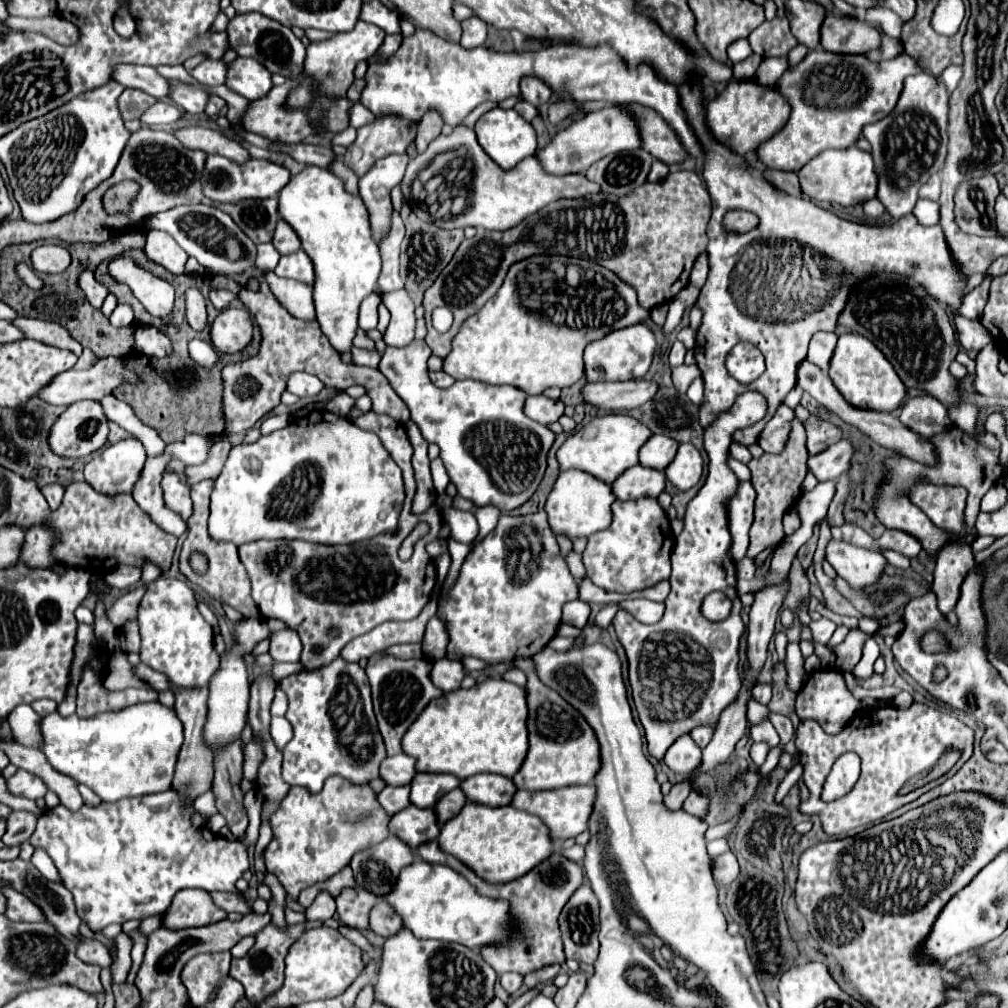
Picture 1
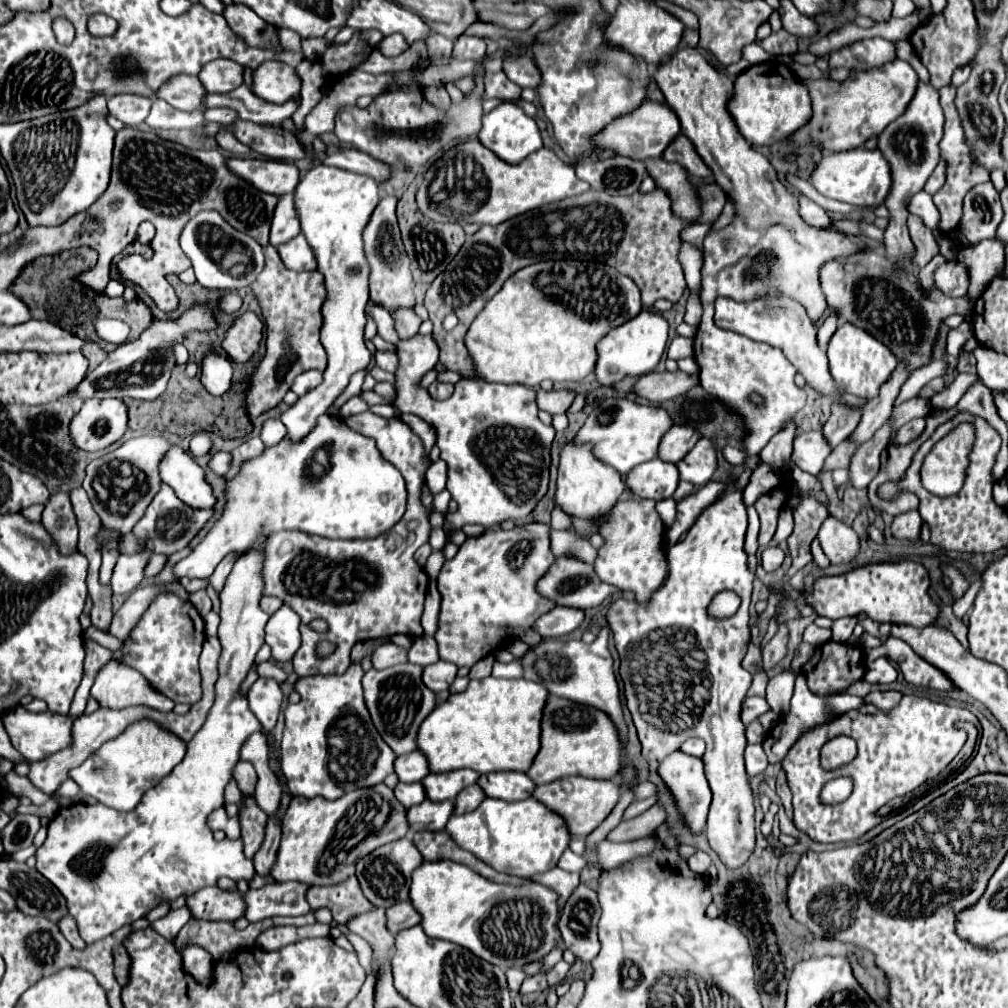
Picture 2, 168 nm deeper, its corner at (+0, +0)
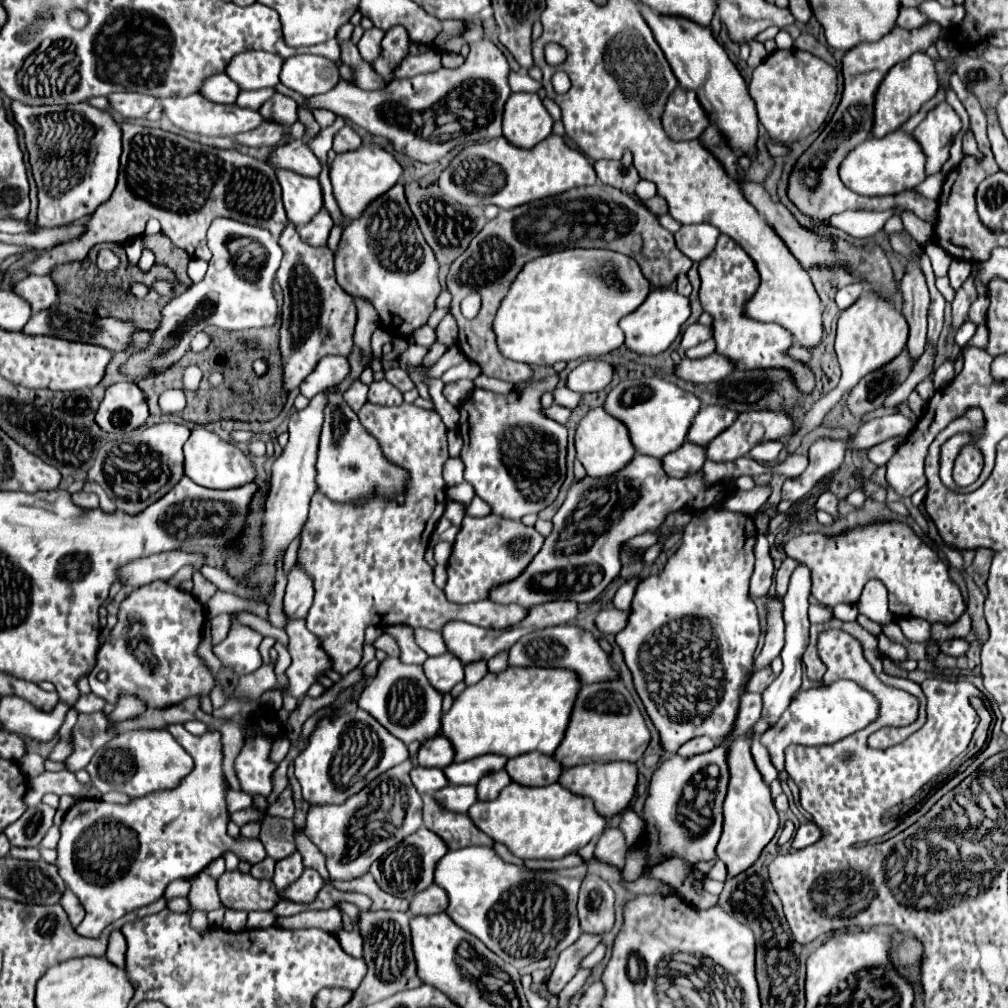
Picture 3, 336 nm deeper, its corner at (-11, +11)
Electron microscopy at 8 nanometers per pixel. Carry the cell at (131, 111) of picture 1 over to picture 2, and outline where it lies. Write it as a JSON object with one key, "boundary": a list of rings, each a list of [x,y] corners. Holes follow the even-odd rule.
{"boundary":[[[115,95],[109,99],[109,113],[123,121],[127,127],[139,127],[151,109],[153,99],[145,95]]]}

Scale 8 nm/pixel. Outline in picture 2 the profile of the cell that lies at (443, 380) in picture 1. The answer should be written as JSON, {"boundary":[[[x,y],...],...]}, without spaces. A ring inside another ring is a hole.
{"boundary":[[[433,381],[429,385],[429,393],[435,399],[447,399],[453,393],[453,383],[441,383],[441,381]]]}

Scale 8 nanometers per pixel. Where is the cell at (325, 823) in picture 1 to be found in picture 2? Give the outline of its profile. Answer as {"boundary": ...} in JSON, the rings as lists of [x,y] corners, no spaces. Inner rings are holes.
{"boundary":[[[379,783],[369,789],[349,791],[329,801],[323,797],[293,797],[283,819],[283,837],[277,859],[271,867],[275,881],[299,881],[305,885],[333,885],[355,873],[355,861],[389,841],[409,833],[405,807],[397,803],[393,791]],[[381,801],[387,813],[381,819]]]}

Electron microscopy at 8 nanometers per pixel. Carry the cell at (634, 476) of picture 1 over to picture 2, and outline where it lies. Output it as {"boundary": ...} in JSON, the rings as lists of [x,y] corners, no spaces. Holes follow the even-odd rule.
{"boundary":[[[651,459],[633,467],[633,471],[625,475],[625,485],[635,497],[655,501],[667,499],[675,493],[679,485],[677,467],[661,459]]]}

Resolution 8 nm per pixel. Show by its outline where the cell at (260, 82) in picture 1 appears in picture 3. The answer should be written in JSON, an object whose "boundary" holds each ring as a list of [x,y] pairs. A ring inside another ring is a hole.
{"boundary":[[[292,56],[284,62],[280,80],[284,86],[300,92],[306,98],[324,94],[340,82],[340,72],[336,62],[324,56]]]}

